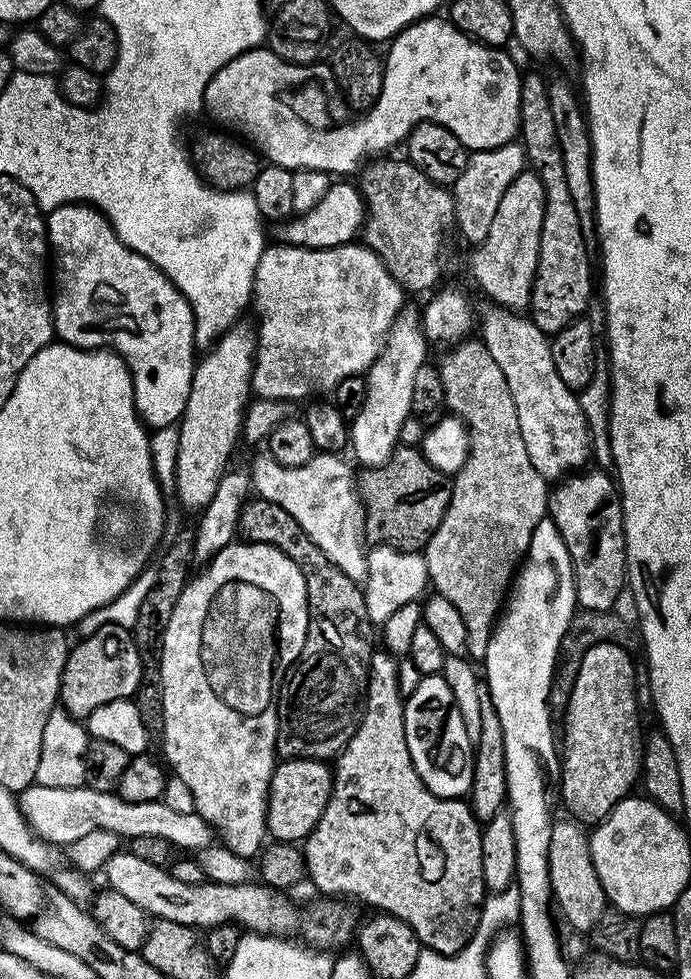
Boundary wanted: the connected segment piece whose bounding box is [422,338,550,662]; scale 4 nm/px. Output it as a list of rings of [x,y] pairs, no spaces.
[[[472,338],[461,339],[464,341],[457,348],[450,349],[441,358],[440,364],[438,363],[443,407],[451,415],[463,421],[470,429],[470,447],[468,448],[468,457],[464,459],[464,465],[460,467],[459,472],[451,477],[446,514],[442,518],[442,522],[438,522],[438,526],[432,531],[432,536],[428,539],[428,543],[423,545],[422,559],[424,565],[428,568],[428,579],[431,587],[436,587],[433,589],[435,589],[438,595],[446,598],[446,602],[450,602],[450,606],[454,606],[454,610],[458,610],[458,614],[462,614],[464,625],[466,626],[466,638],[468,639],[466,645],[467,655],[473,661],[480,662],[483,661],[486,650],[488,649],[488,643],[492,637],[492,629],[496,626],[497,619],[502,611],[502,605],[505,603],[506,597],[513,587],[514,577],[522,561],[528,555],[528,547],[530,546],[530,538],[534,534],[534,526],[538,526],[538,522],[545,519],[546,513],[549,511],[550,484],[549,481],[542,478],[542,474],[538,474],[538,470],[534,470],[534,462],[530,462],[530,454],[526,454],[526,442],[522,442],[522,430],[518,430],[518,410],[514,406],[514,398],[510,394],[510,386],[498,366],[498,362],[494,362],[494,358],[490,354],[490,350],[484,345],[483,339],[468,339]]]

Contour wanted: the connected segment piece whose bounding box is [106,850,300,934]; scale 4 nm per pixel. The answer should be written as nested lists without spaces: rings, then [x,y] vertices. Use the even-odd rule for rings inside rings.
[[[121,850],[108,859],[106,873],[108,872],[107,887],[113,892],[123,894],[130,898],[134,906],[138,906],[149,917],[158,920],[169,920],[170,922],[182,922],[186,926],[197,930],[209,930],[222,926],[224,923],[238,924],[244,930],[252,934],[288,934],[292,927],[300,920],[300,912],[287,900],[285,893],[273,890],[263,882],[249,882],[246,884],[218,884],[205,882],[202,884],[191,884],[179,881],[172,876],[167,867],[160,864],[151,864],[142,858],[138,858],[131,850]]]

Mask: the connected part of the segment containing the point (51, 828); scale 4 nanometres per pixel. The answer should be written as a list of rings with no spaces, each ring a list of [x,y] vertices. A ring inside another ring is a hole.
[[[33,786],[27,789],[24,798],[22,811],[29,825],[34,826],[35,831],[44,838],[72,836],[73,841],[78,841],[91,836],[93,832],[103,830],[105,832],[119,832],[124,838],[157,836],[177,849],[204,850],[210,844],[208,841],[209,829],[195,811],[190,814],[178,814],[178,810],[170,810],[170,806],[166,806],[160,800],[131,804],[125,800],[113,798],[107,792],[96,792],[87,786],[82,788]],[[112,798],[113,800],[111,800]],[[64,812],[68,812],[68,816]]]

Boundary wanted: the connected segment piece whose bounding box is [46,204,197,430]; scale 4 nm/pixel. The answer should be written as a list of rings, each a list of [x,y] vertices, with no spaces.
[[[64,204],[60,208],[53,208],[46,216],[46,239],[49,249],[54,250],[54,264],[56,260],[56,284],[60,289],[55,289],[52,305],[52,327],[55,335],[63,343],[72,345],[73,348],[85,350],[111,350],[119,359],[123,360],[128,375],[132,378],[132,403],[134,412],[141,421],[145,420],[149,424],[149,429],[171,428],[183,417],[186,410],[186,402],[190,398],[192,389],[192,374],[194,363],[192,364],[192,352],[197,351],[196,347],[196,321],[192,315],[192,307],[187,302],[181,303],[182,297],[171,282],[165,278],[164,273],[159,272],[154,265],[146,258],[142,258],[138,253],[129,250],[116,237],[116,231],[112,229],[112,223],[104,217],[103,212],[87,204]]]

